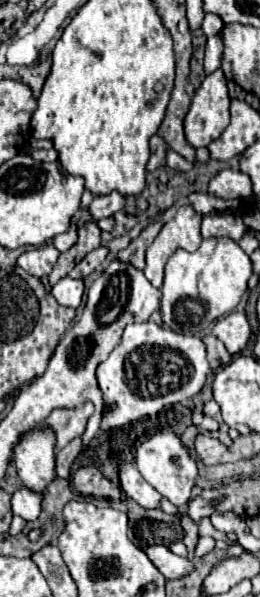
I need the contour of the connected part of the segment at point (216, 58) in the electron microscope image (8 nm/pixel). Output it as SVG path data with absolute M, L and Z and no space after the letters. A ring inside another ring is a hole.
M220 34L210 36L206 41L206 58L204 58L204 68L206 74L218 70L222 64L222 38Z

